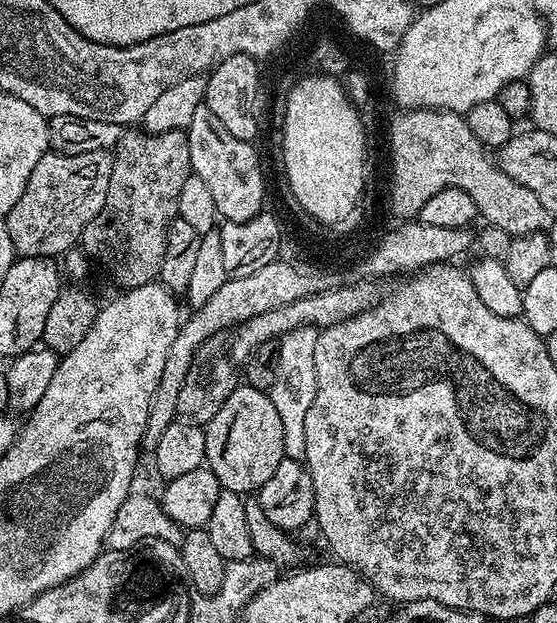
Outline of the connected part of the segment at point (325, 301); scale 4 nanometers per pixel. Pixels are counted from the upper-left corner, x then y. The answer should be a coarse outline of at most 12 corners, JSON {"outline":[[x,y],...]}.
{"outline":[[354,281],[239,323],[235,364],[292,329],[331,327],[362,314],[373,286]]}

